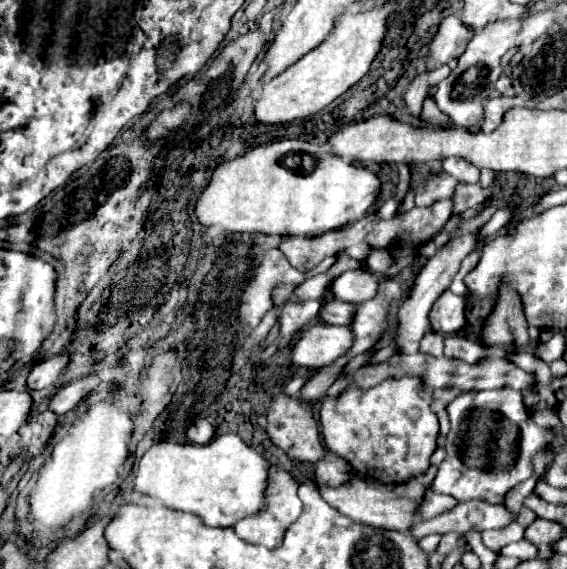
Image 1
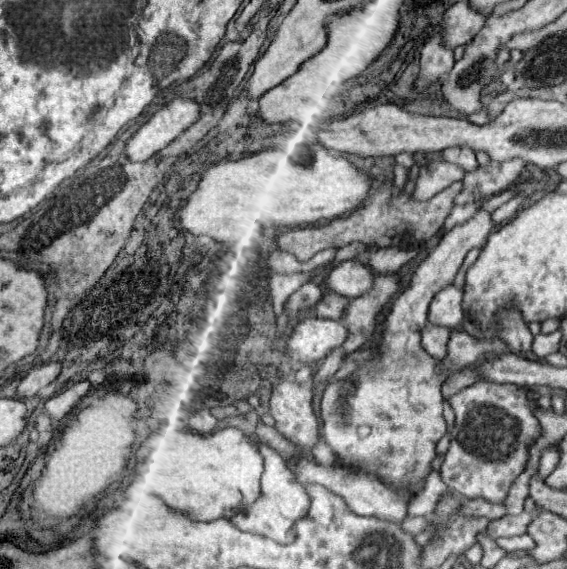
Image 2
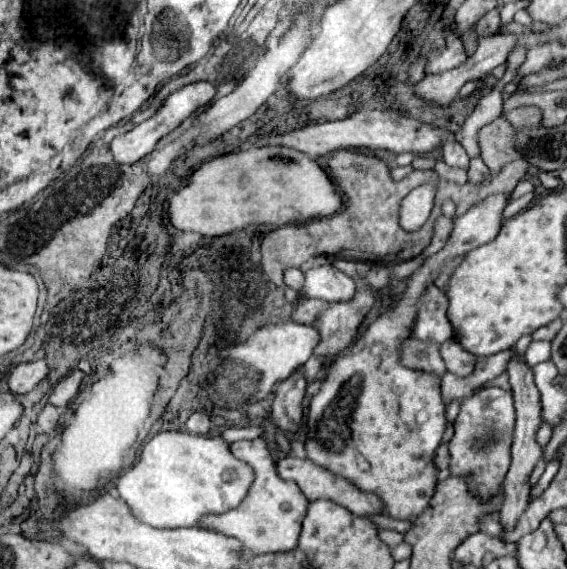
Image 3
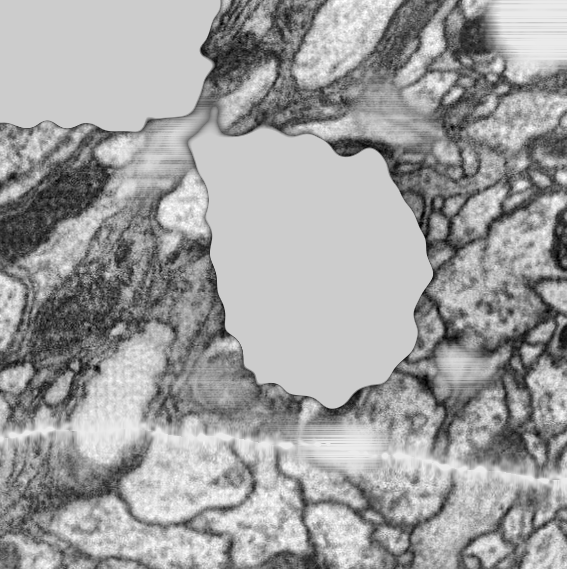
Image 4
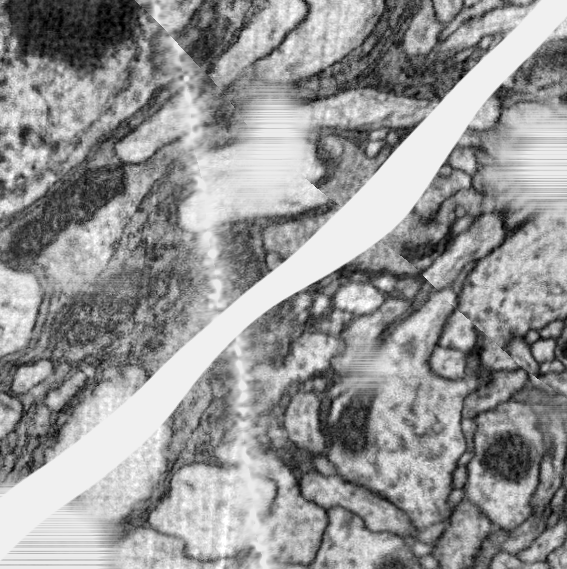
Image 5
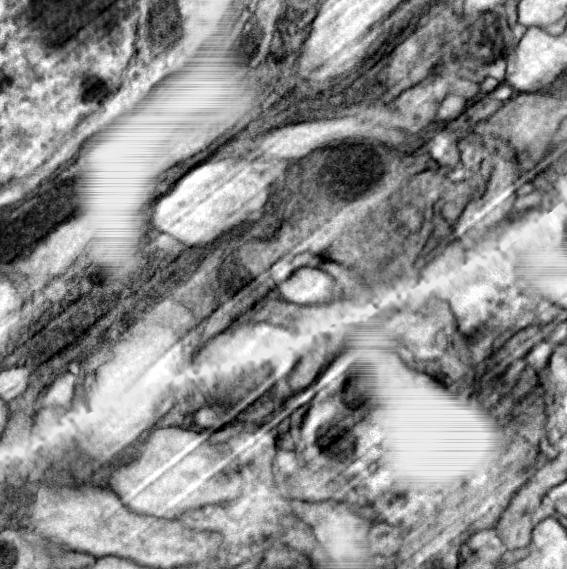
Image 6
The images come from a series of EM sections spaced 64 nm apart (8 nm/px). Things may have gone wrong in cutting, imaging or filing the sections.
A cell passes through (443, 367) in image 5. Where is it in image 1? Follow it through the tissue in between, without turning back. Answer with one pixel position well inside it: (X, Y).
(432, 343)

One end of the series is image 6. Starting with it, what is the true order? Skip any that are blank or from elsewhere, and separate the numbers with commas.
6, 4, 3, 5, 2, 1

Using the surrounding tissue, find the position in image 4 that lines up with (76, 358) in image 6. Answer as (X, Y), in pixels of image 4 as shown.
(75, 355)

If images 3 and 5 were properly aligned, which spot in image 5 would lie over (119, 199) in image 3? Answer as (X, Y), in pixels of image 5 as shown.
(118, 203)

